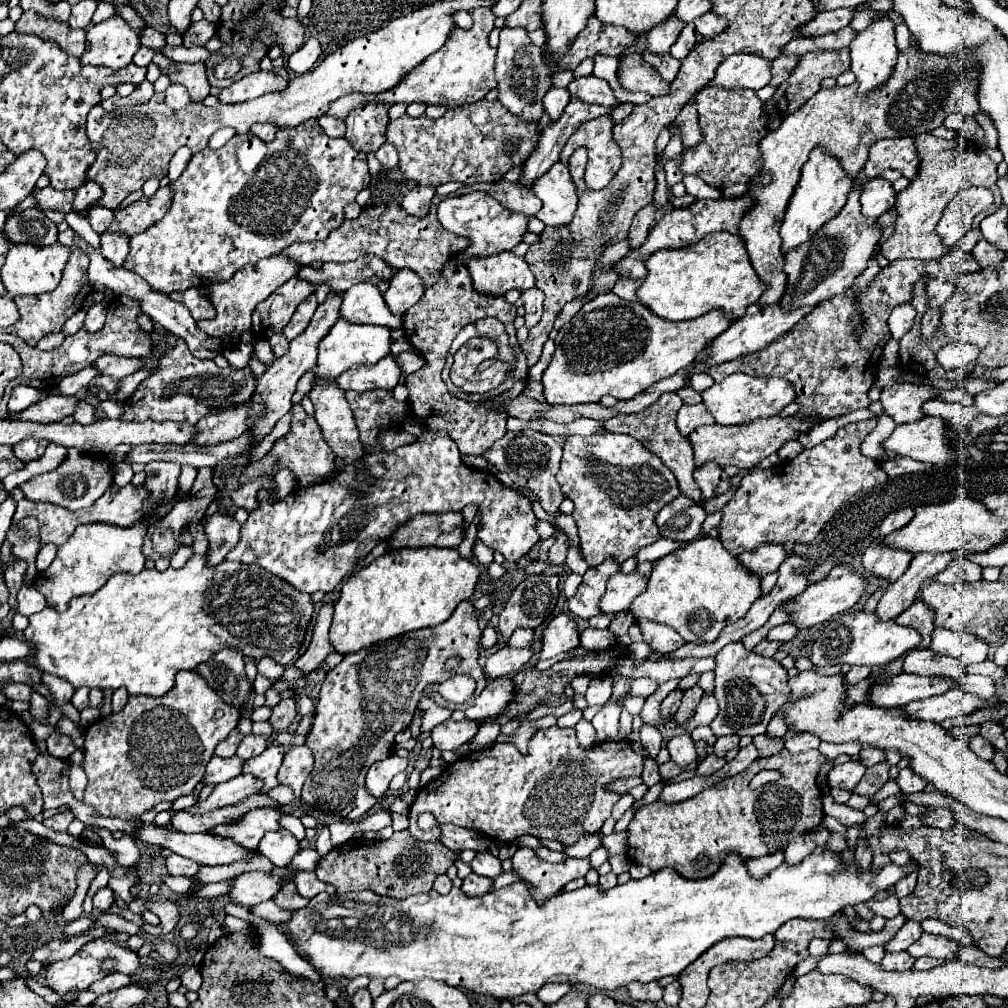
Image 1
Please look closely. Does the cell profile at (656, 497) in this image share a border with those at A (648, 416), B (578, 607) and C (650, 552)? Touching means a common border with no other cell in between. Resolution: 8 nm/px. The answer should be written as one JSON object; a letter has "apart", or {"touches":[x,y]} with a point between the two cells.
{"A":{"touches":[651,452]},"B":{"touches":[605,561]},"C":{"touches":[647,545]}}

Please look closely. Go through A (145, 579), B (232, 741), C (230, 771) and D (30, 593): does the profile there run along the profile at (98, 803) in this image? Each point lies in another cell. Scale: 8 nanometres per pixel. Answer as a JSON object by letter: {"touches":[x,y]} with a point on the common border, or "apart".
{"A":{"touches":[165,693]},"B":{"touches":[223,739]},"C":{"touches":[206,768]},"D":"apart"}

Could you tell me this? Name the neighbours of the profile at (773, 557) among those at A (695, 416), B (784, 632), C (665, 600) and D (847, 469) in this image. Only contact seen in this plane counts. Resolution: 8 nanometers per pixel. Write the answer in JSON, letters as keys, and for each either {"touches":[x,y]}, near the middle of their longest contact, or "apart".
{"A":"apart","B":"apart","C":{"touches":[748,568]},"D":{"touches":[759,545]}}

